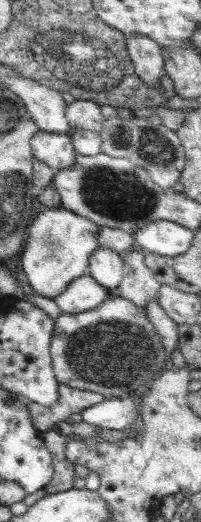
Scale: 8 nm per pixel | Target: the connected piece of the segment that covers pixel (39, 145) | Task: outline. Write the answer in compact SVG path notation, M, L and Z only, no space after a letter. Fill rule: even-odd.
M40 131L32 140L32 152L37 160L55 172L71 169L75 165L75 150L69 135Z

